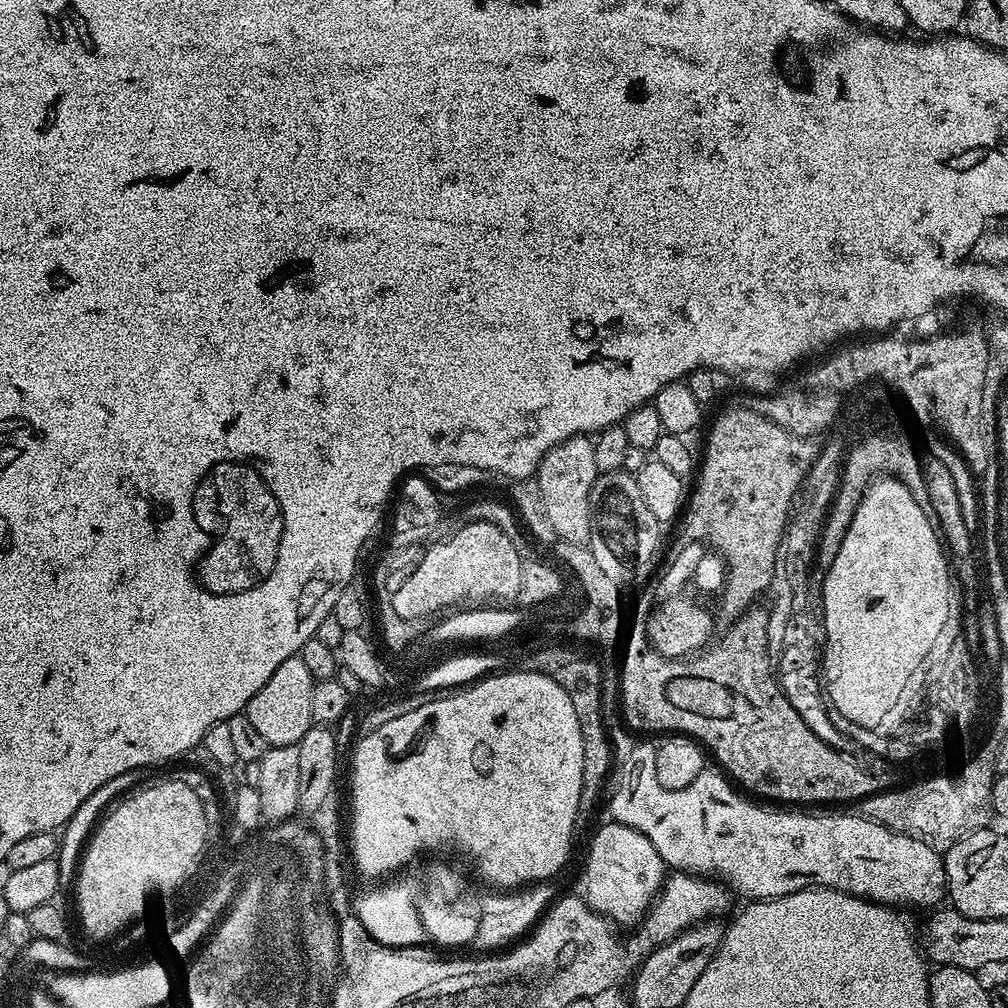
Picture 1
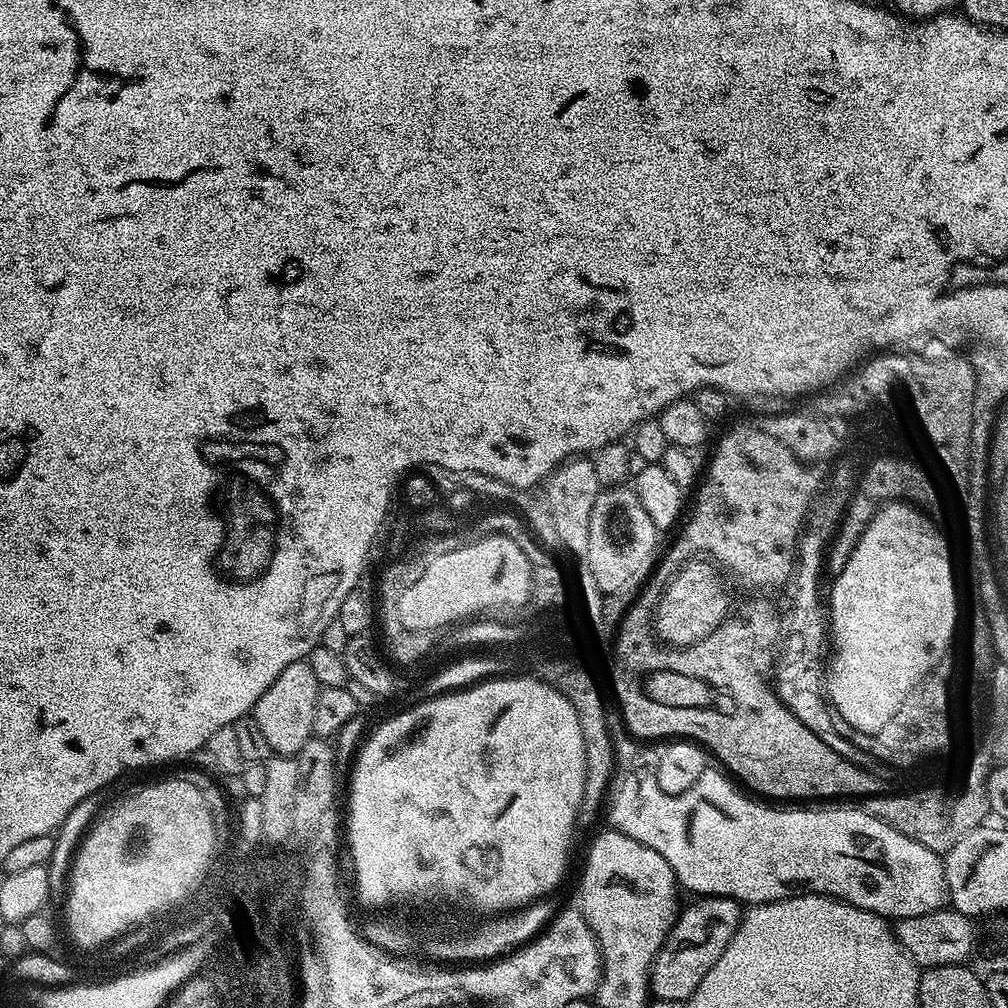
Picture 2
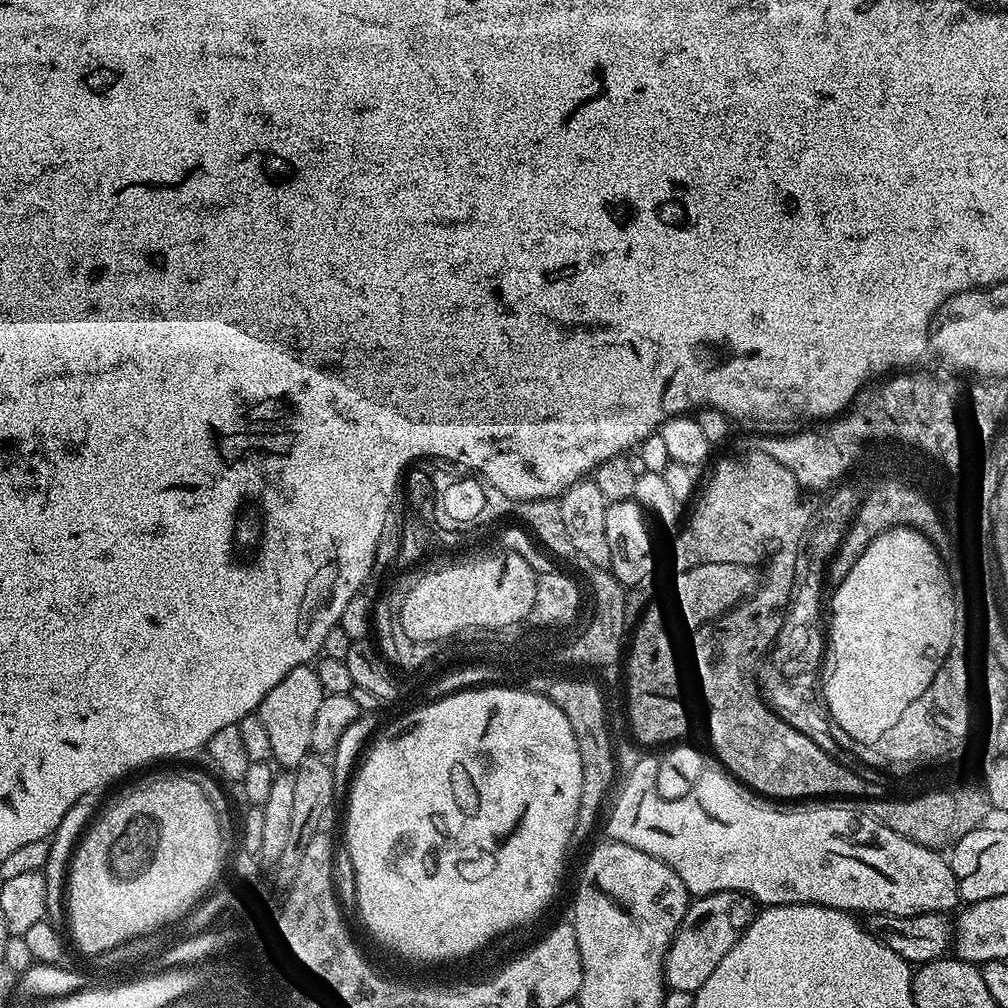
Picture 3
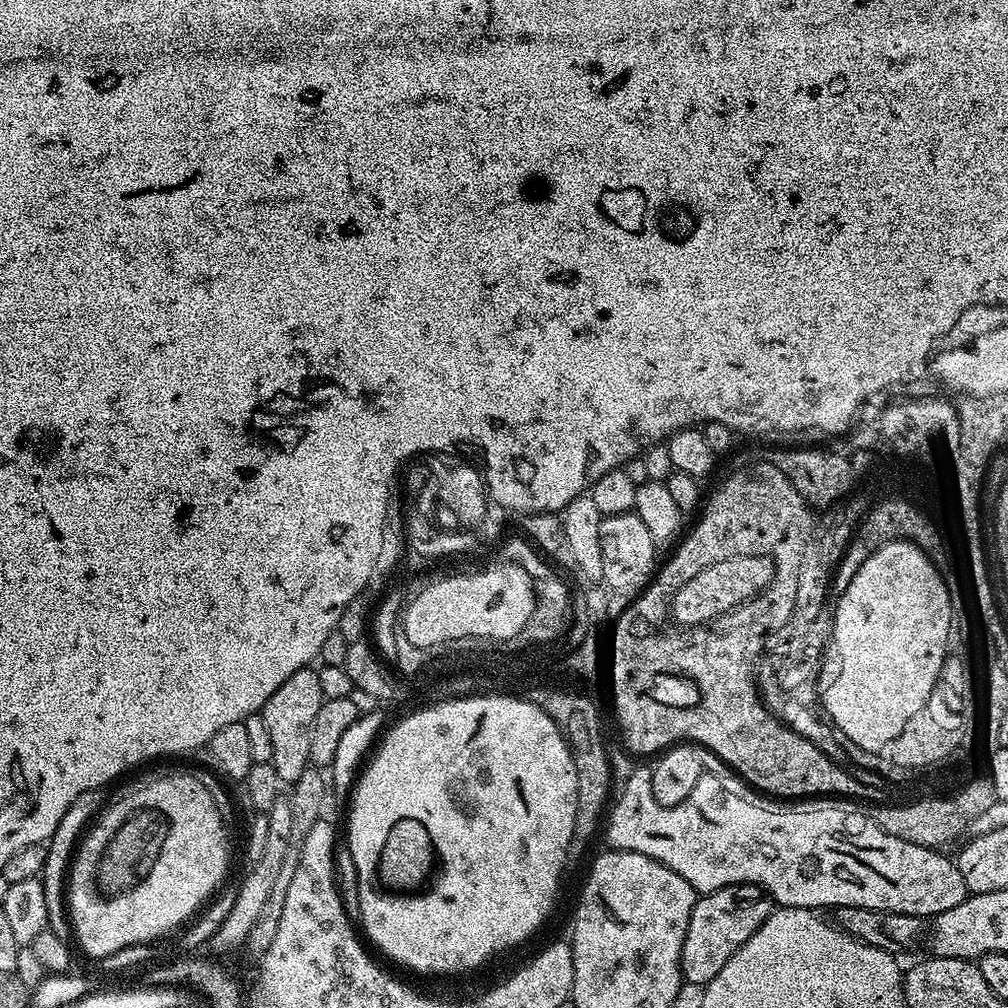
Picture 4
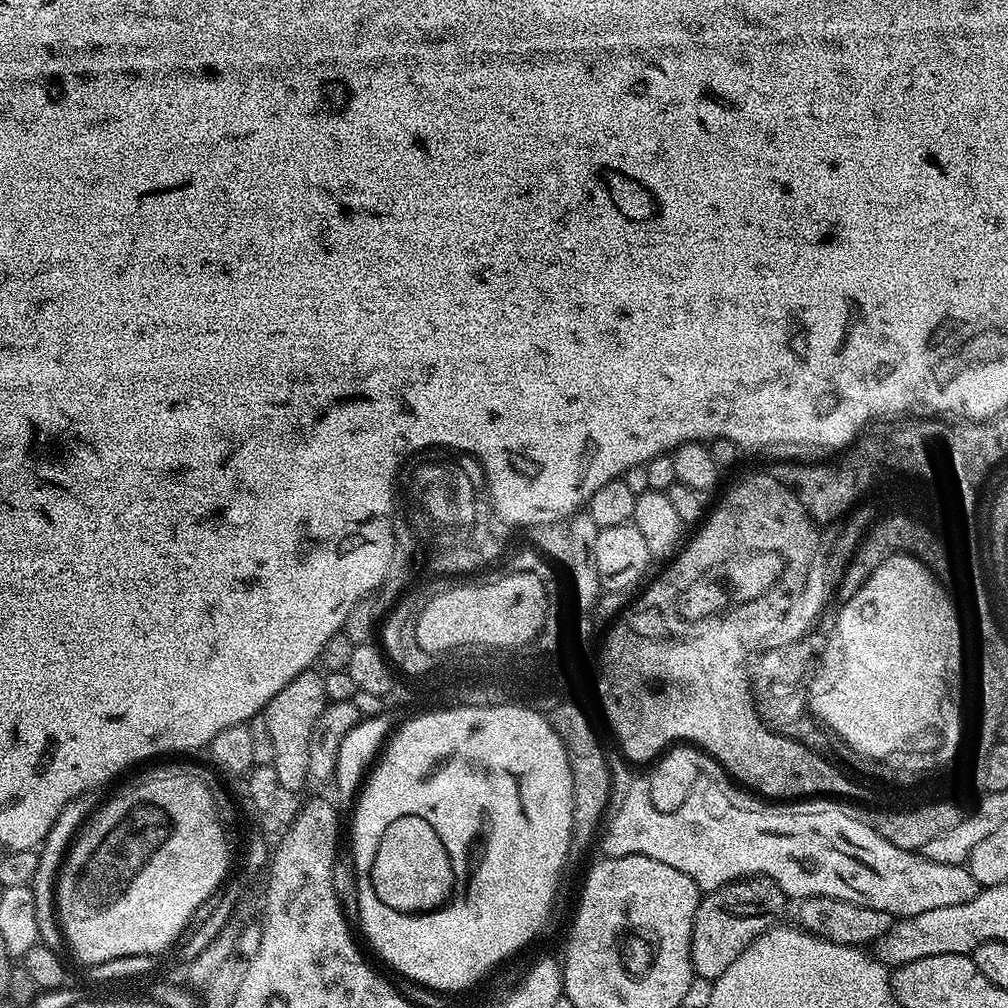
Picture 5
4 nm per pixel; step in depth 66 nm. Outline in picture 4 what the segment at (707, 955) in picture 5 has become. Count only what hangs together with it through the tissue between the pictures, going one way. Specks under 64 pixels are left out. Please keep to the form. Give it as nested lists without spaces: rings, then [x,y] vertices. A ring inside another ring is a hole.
[[[731,884],[713,892],[701,895],[692,908],[690,926],[686,926],[686,938],[682,942],[680,955],[680,975],[685,981],[706,985],[726,966],[726,962],[746,941],[766,922],[766,918],[774,911],[774,901],[763,888],[757,884]]]

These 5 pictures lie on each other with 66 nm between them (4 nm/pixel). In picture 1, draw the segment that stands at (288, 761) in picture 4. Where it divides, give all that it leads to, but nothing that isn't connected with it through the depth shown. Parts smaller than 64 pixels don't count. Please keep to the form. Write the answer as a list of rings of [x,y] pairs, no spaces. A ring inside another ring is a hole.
[[[297,654],[286,658],[286,662],[282,662],[282,666],[274,670],[274,674],[270,674],[266,686],[262,686],[262,690],[258,690],[254,698],[250,698],[246,715],[271,747],[297,745],[306,734],[306,730],[314,726],[314,709],[310,697],[314,695],[315,685],[316,681],[313,680],[310,669],[306,667],[306,662],[302,662],[302,658]]]

